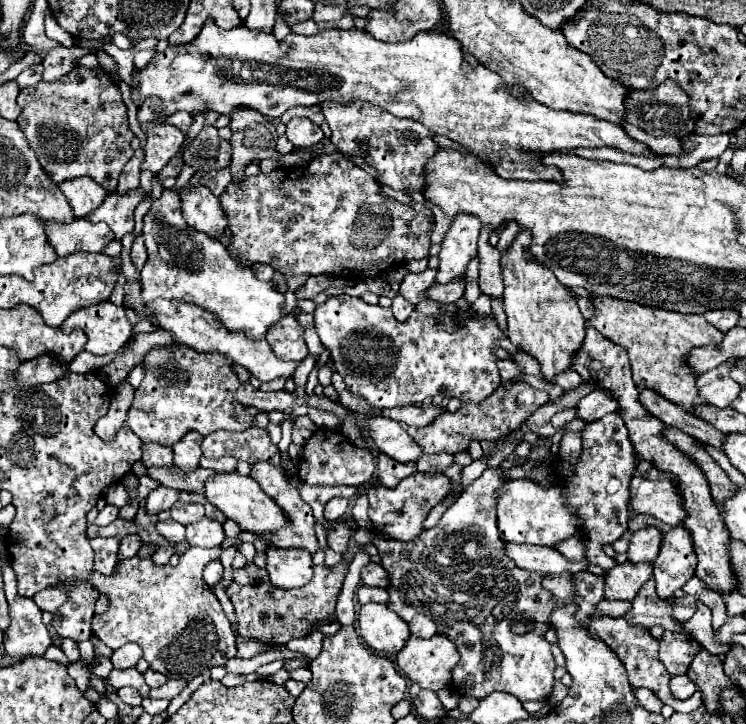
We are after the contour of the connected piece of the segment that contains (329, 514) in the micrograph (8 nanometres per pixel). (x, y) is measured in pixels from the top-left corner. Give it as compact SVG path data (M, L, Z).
M332 498L332 500L328 500L328 504L324 508L326 520L330 520L330 522L340 520L346 514L348 506L350 506L350 500L348 498Z

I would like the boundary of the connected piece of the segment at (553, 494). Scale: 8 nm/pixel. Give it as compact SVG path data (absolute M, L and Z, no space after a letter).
M606 414L604 418L586 424L582 432L582 456L576 464L574 474L560 486L542 488L540 484L532 480L510 480L500 488L498 496L498 528L504 542L526 542L526 544L540 544L540 546L556 546L558 542L564 542L568 536L576 534L576 524L572 522L572 516L582 518L582 530L586 530L588 538L588 562L598 564L604 572L610 568L610 556L606 556L602 550L602 544L616 542L628 528L628 486L632 480L632 472L636 468L634 464L634 448L628 438L628 430L624 428L624 420L620 420L620 414Z

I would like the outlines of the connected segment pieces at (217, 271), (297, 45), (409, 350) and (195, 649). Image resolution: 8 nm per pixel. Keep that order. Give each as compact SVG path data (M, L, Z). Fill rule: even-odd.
M164 190L152 204L144 216L142 236L148 248L148 262L140 272L140 292L144 300L178 298L198 304L216 314L226 328L246 330L252 338L264 336L264 332L268 332L276 320L288 316L284 310L284 294L272 280L258 280L254 268L236 264L236 258L230 256L224 244L204 236L204 232L196 232L186 224L176 190Z
M208 20L202 28L202 32L198 34L198 38L186 46L168 46L164 54L156 56L140 74L134 72L134 84L132 86L138 86L140 82L140 102L144 102L146 96L158 96L162 98L164 102L164 110L162 110L162 116L168 116L168 114L174 114L178 110L186 110L190 114L196 114L196 112L202 112L202 110L214 110L218 114L230 114L230 110L234 106L250 106L258 112L262 112L264 116L270 116L270 118L280 118L280 114L284 114L288 108L292 106L314 106L314 104L322 104L324 100L334 100L334 102L344 102L344 104L350 104L352 100L360 98L360 100L368 100L370 104L374 106L380 106L384 110L388 110L390 114L398 116L398 118L414 118L414 120L420 120L426 128L434 130L436 134L444 134L448 136L450 140L456 140L458 144L462 144L464 148L468 148L474 156L482 158L484 162L492 164L496 172L500 172L500 176L504 178L522 178L522 180L528 180L528 168L534 168L542 178L548 178L548 180L564 180L562 172L554 166L544 166L538 156L542 154L552 154L552 152L566 152L566 150L574 150L574 148L604 148L604 146L610 146L610 148L618 148L622 152L628 152L628 154L638 154L638 156L658 156L656 152L651 151L646 144L630 138L624 128L620 128L618 124L612 124L612 122L604 122L604 120L596 120L588 114L572 114L572 112L558 112L558 110L552 110L544 104L536 104L536 100L532 100L532 96L528 96L528 92L520 92L520 96L512 96L512 90L516 88L508 88L500 76L492 70L488 70L486 66L482 66L472 54L466 54L462 48L460 48L460 42L452 36L446 36L446 34L436 34L436 32L420 32L416 34L412 40L406 40L406 42L382 42L382 40L376 40L374 36L370 36L368 32L362 32L362 30L322 30L318 32L316 36L302 36L302 34L288 34L284 42L278 42L274 38L274 34L266 34L266 32L258 32L258 30L248 30L244 24L236 26L236 28L230 28L230 30L224 30L224 28L218 28L212 20ZM464 58L474 64L474 70L472 72L464 72L462 68L462 62Z
M340 294L330 296L324 304L316 306L314 310L316 332L320 342L332 352L334 370L342 374L346 388L364 398L372 408L394 408L394 406L408 406L420 404L426 398L442 396L458 396L460 400L482 402L500 386L500 372L498 372L498 356L494 348L506 332L498 326L494 316L478 316L474 312L468 314L438 314L436 316L422 316L412 312L406 322L398 322L392 316L390 308L370 306L362 298Z
M190 548L180 556L178 566L168 566L168 564L156 566L150 558L142 560L134 556L134 558L120 560L116 564L116 570L108 576L100 572L92 572L92 576L88 576L88 584L94 584L100 596L108 596L108 610L104 614L96 614L92 620L94 636L98 636L112 650L124 646L126 642L136 642L144 650L144 660L150 664L150 668L166 674L168 678L192 680L194 676L202 674L212 666L226 664L228 658L236 656L234 632L222 612L216 594L202 578L202 570L206 562L216 560L218 556L220 556L220 548L210 548L210 550Z

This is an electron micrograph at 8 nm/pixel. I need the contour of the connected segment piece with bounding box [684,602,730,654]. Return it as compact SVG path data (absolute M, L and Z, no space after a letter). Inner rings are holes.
M698 602L698 612L684 622L686 628L690 628L690 634L696 636L698 642L704 642L704 648L708 648L714 654L724 654L730 650L730 644L720 644L712 636L712 612L708 606Z

